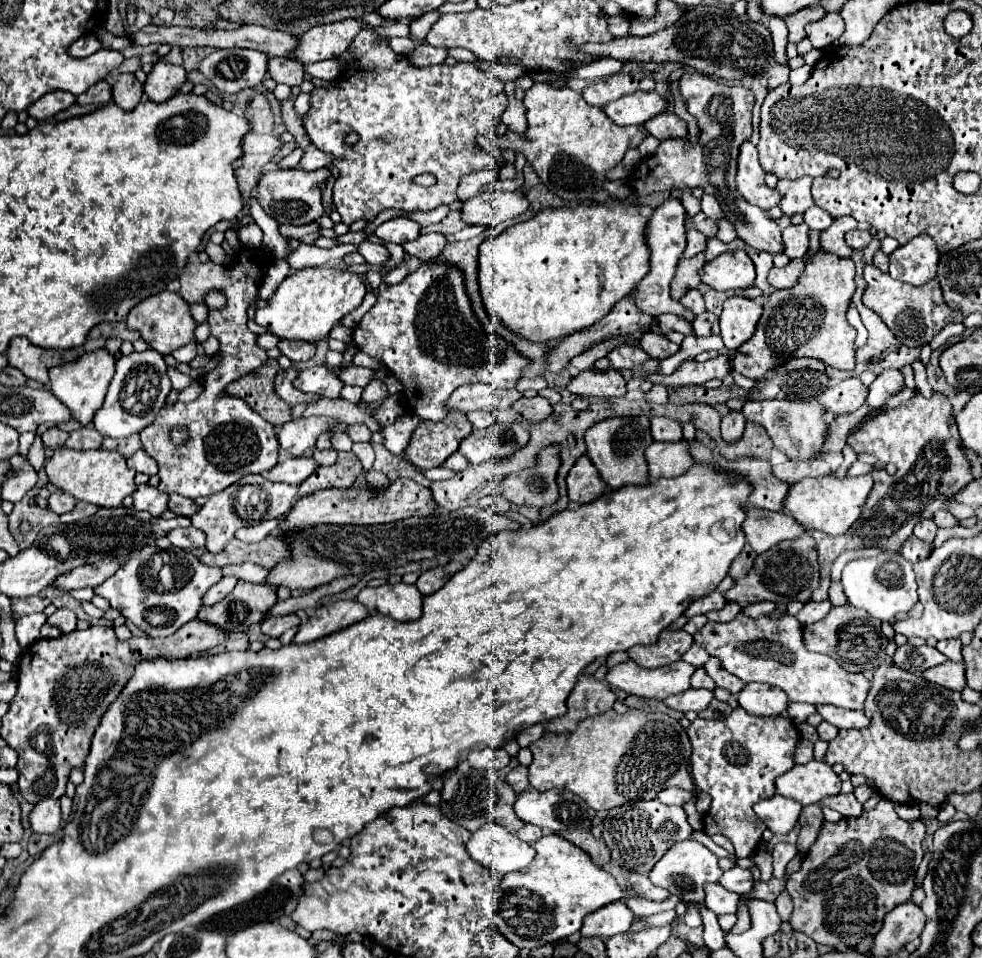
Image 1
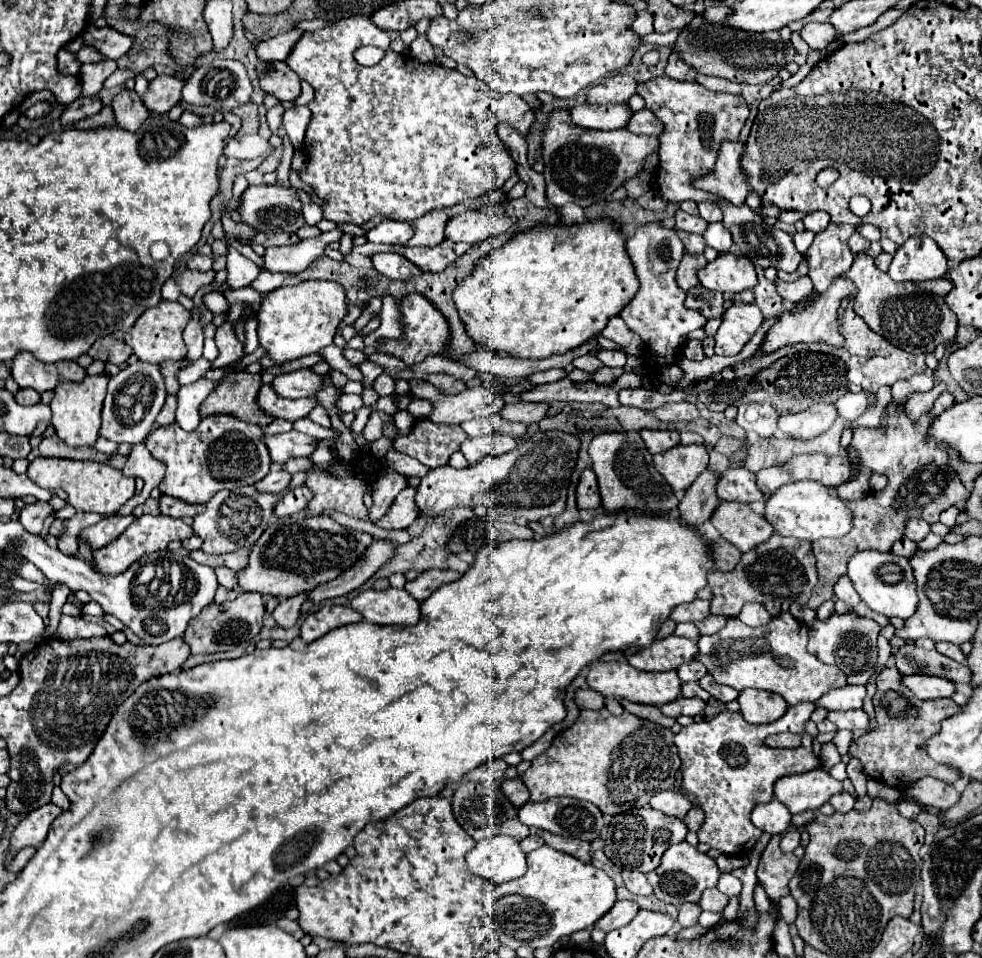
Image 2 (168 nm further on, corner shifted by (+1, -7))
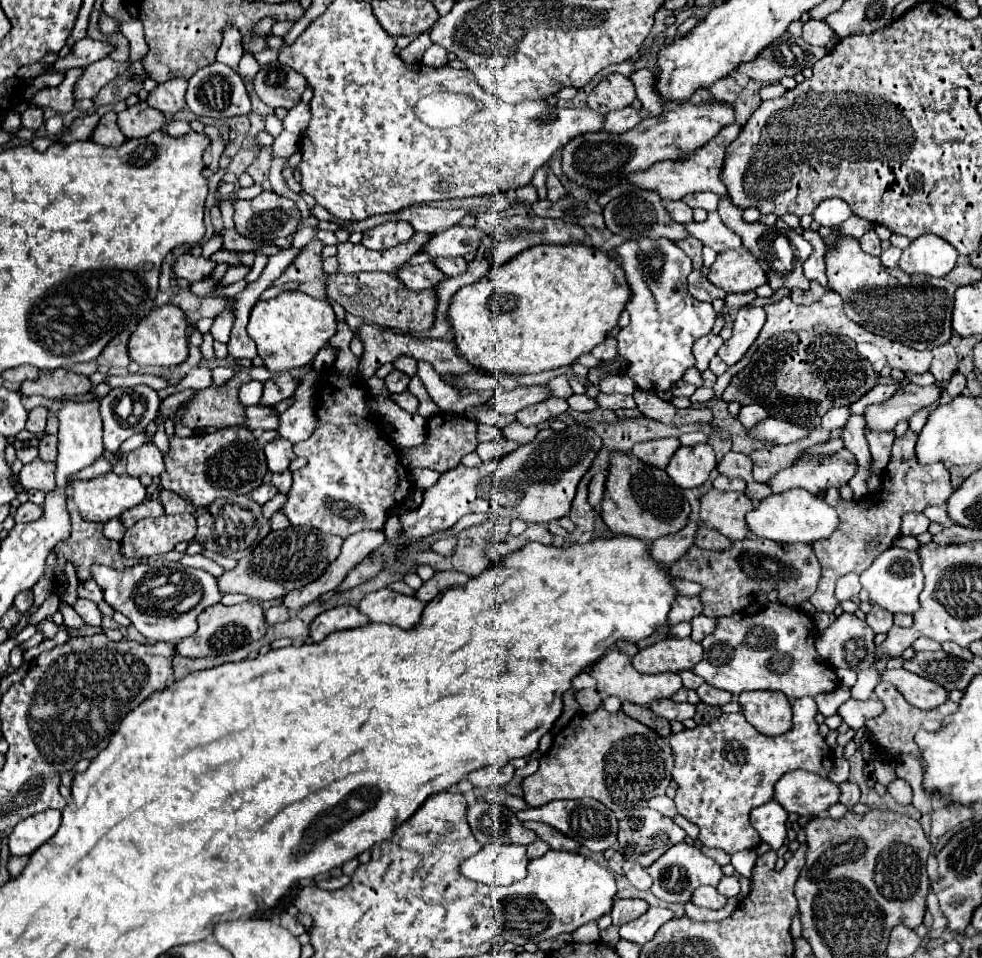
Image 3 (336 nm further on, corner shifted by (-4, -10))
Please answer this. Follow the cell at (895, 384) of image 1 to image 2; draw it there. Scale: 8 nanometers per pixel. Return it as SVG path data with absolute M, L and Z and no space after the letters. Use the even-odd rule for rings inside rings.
M860 391L860 393L846 393L844 397L840 397L836 401L838 407L838 415L846 421L856 421L870 403L870 397L874 395L874 391Z

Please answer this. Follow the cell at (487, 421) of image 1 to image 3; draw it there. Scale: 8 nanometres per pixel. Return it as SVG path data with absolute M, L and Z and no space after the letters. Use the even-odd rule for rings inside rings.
M479 424L479 430L477 430L477 438L479 442L491 442L491 440L497 440L501 438L503 432L495 426L487 426L487 424Z

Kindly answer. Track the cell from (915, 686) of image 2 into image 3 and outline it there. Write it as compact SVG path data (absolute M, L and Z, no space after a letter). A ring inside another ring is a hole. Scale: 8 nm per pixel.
M905 668L883 670L879 680L895 684L899 692L905 696L905 700L921 710L931 710L947 700L945 688L939 688L939 684L931 680L923 680L921 676L915 676L913 672L907 672Z

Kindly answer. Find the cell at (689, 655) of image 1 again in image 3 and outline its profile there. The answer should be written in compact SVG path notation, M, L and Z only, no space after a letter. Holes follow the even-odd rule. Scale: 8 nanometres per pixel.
M683 670L683 672L679 672L679 676L681 676L681 680L683 680L683 686L685 686L685 688L697 690L697 688L703 684L703 680L701 680L697 674L693 674L691 670Z

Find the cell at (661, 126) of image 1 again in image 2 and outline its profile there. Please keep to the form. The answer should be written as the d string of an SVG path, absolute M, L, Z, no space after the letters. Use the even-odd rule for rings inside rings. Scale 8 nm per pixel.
M642 109L642 111L636 111L630 117L626 129L630 129L636 135L654 135L654 137L658 137L658 135L662 135L664 125L662 125L662 121L658 121L658 117L654 117L654 113L650 113L648 109Z

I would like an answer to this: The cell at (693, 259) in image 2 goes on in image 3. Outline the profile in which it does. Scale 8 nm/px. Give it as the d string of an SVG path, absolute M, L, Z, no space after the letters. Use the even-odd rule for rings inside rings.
M687 236L683 240L677 240L675 244L693 260L693 268L701 268L703 266L703 260L701 260L703 244L699 244L699 240L695 240L693 236Z

